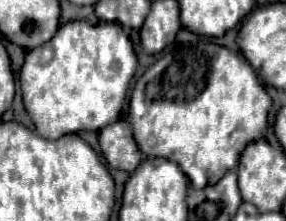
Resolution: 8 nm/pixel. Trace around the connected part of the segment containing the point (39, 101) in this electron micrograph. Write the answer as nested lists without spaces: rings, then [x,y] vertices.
[[[72,20],[58,28],[56,36],[26,54],[20,70],[20,88],[28,116],[36,132],[58,140],[80,130],[100,130],[119,119],[130,80],[136,74],[136,54],[130,38],[116,22],[90,24]]]

